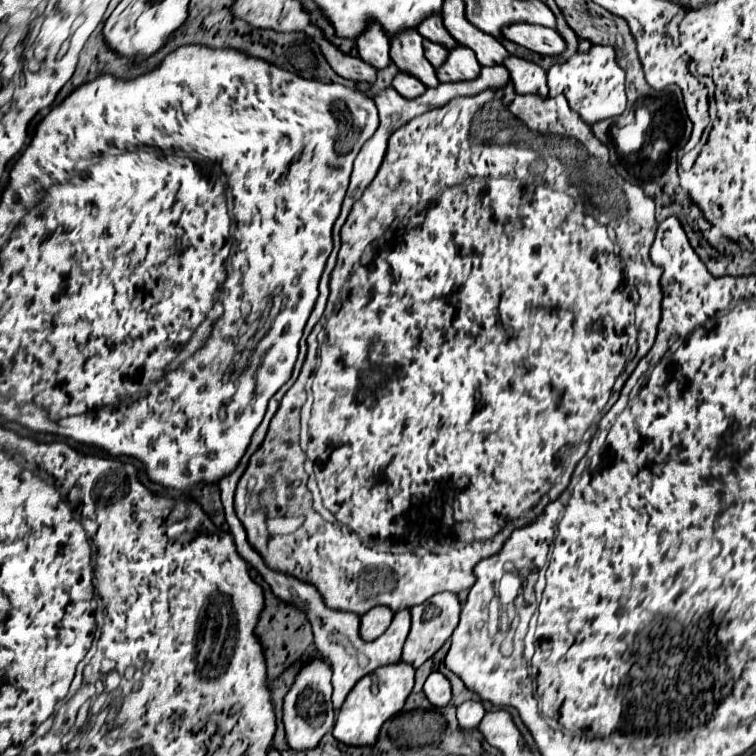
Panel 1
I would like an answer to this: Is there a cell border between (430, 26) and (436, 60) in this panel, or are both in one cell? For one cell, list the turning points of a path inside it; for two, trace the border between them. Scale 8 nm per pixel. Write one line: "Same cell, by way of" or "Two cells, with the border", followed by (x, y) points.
Two cells, with the border (424, 39), (431, 40), (431, 42), (437, 44), (443, 44), (443, 46), (446, 46), (448, 49)

